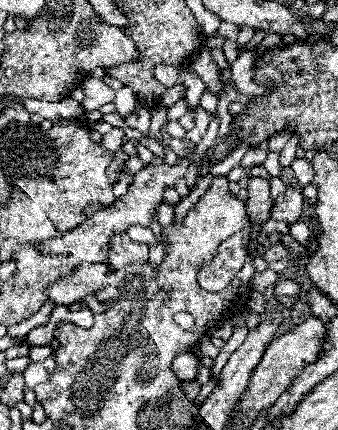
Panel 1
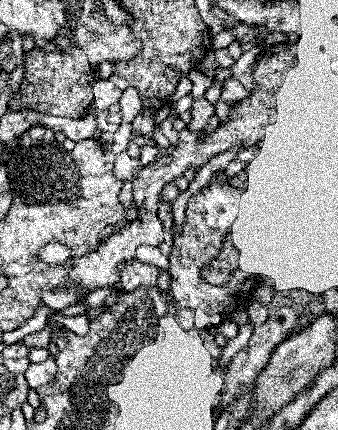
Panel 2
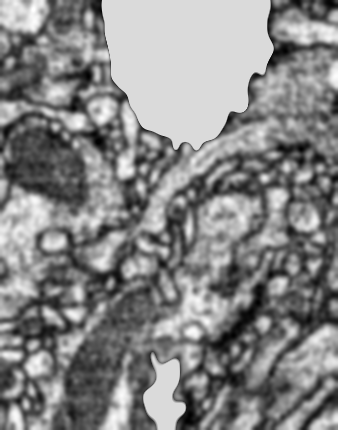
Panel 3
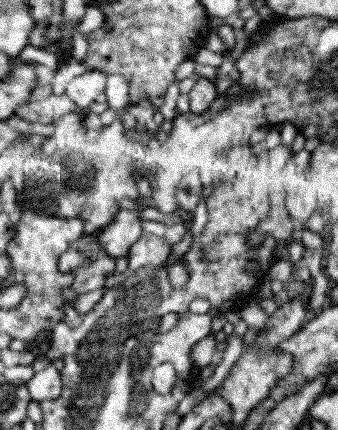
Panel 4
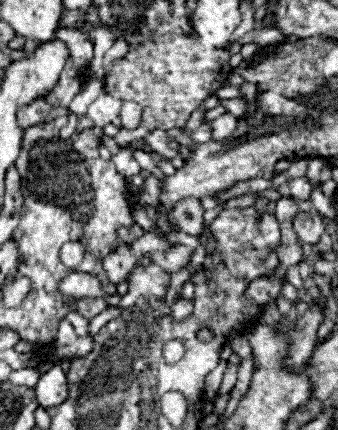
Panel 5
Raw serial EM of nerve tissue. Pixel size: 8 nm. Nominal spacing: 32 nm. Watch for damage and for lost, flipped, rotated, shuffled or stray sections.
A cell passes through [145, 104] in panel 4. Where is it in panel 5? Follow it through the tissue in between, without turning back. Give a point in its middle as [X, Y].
[157, 141]

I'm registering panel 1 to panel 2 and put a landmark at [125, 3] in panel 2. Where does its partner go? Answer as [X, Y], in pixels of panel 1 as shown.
[115, 6]

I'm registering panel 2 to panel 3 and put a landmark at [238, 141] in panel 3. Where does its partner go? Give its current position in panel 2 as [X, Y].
[231, 137]

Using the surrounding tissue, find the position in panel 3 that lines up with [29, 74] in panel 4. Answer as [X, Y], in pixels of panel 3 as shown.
[42, 59]

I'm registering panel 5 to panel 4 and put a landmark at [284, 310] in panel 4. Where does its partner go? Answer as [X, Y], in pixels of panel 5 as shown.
[294, 334]

